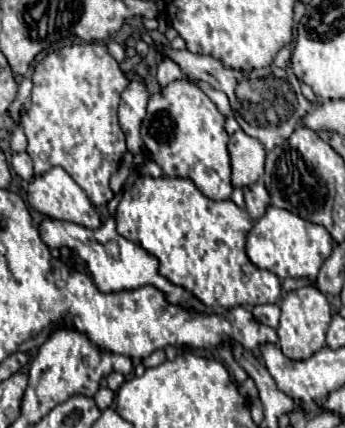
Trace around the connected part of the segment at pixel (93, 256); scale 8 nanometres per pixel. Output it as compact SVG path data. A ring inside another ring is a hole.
M135 172L131 173L124 185L124 188L118 194L115 194L113 199L108 203L108 215L107 219L101 223L99 229L87 229L87 227L81 227L81 225L75 225L75 223L67 223L67 221L55 221L55 219L43 219L41 225L39 225L39 231L41 231L41 239L49 245L49 247L71 247L75 249L81 259L87 263L89 271L91 271L91 277L95 281L95 285L101 289L101 291L123 291L123 289L137 289L141 285L153 285L155 289L159 289L161 293L165 293L165 299L171 303L171 305L179 305L183 309L189 309L189 311L195 311L195 313L201 313L201 315L213 315L215 311L207 309L193 293L189 293L185 287L181 285L173 285L167 277L161 277L161 273L157 273L157 259L149 253L145 253L145 249L141 249L139 245L133 245L133 241L121 237L117 231L115 231L115 212L116 208L121 200L122 193L125 189L129 189L131 185L137 179ZM111 243L117 243L117 249L111 249Z

